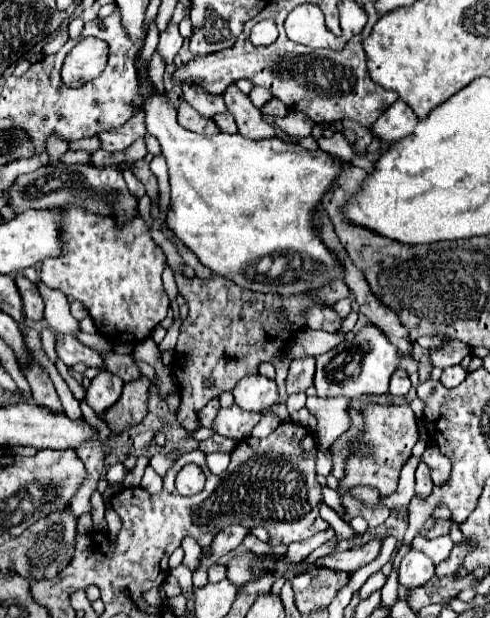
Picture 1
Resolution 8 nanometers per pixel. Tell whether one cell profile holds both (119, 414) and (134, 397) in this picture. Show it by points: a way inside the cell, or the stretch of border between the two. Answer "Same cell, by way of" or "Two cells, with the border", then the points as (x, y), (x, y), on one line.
Same cell, by way of (124, 410)

